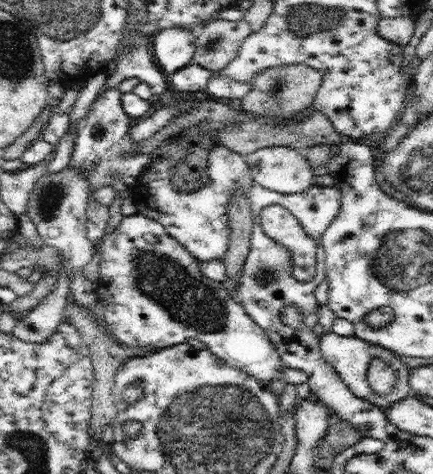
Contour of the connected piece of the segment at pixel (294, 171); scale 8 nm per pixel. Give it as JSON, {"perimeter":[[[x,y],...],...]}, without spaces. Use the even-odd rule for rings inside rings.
{"perimeter":[[[284,146],[263,147],[246,154],[245,159],[252,183],[265,189],[296,194],[313,184],[315,175],[305,151]]]}

